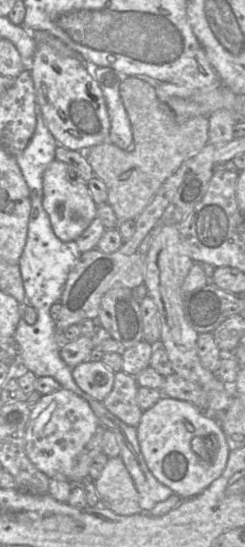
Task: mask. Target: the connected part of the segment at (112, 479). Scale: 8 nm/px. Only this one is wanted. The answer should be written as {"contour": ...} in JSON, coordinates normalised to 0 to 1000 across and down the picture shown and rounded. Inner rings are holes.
{"contour":[[[494,835],[445,837],[384,887],[416,921],[486,941],[580,938],[567,903]]]}

